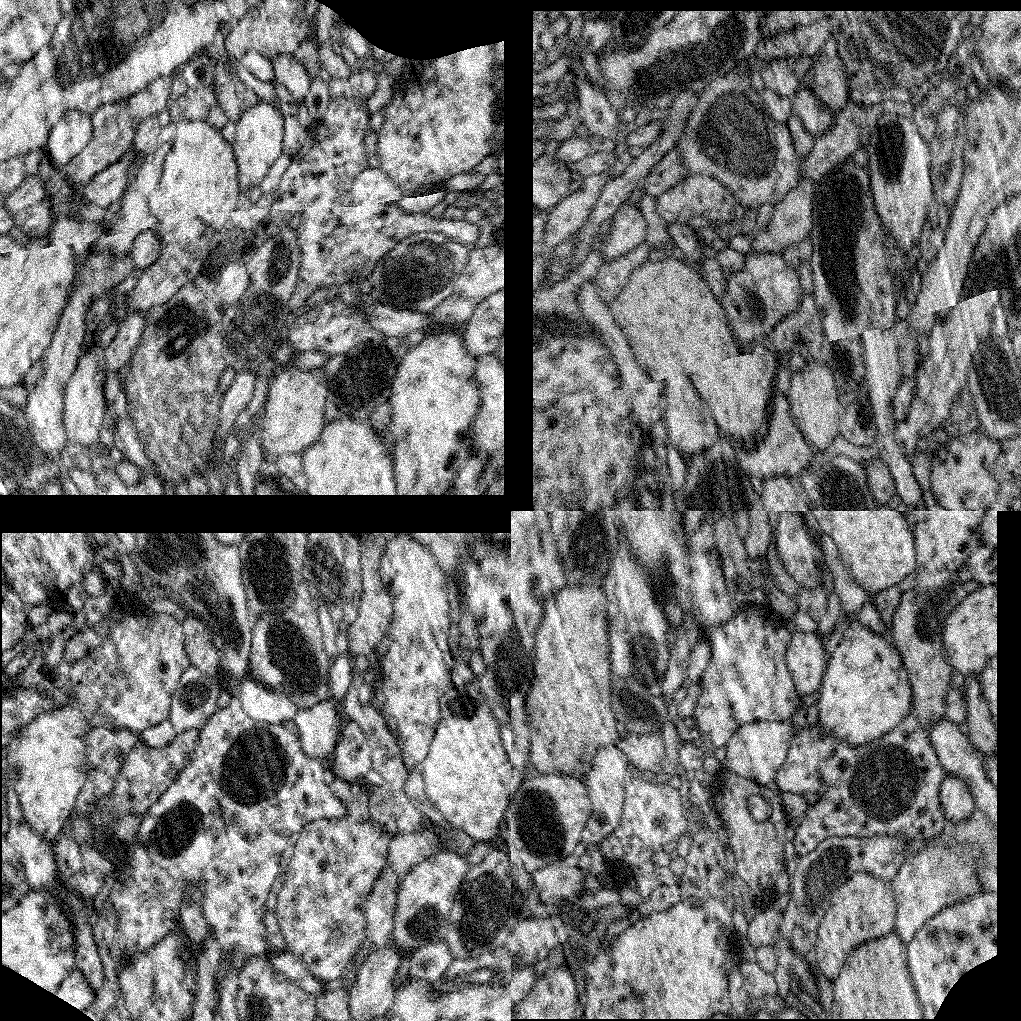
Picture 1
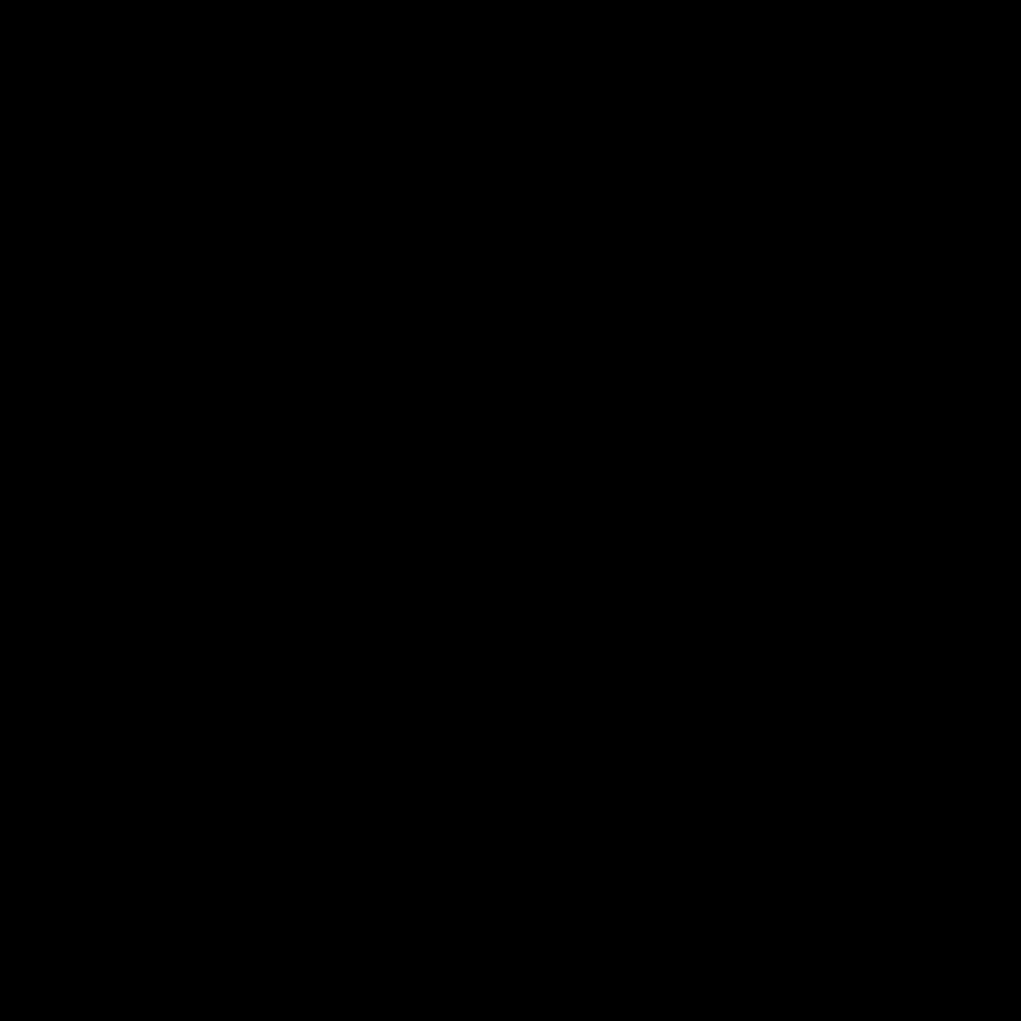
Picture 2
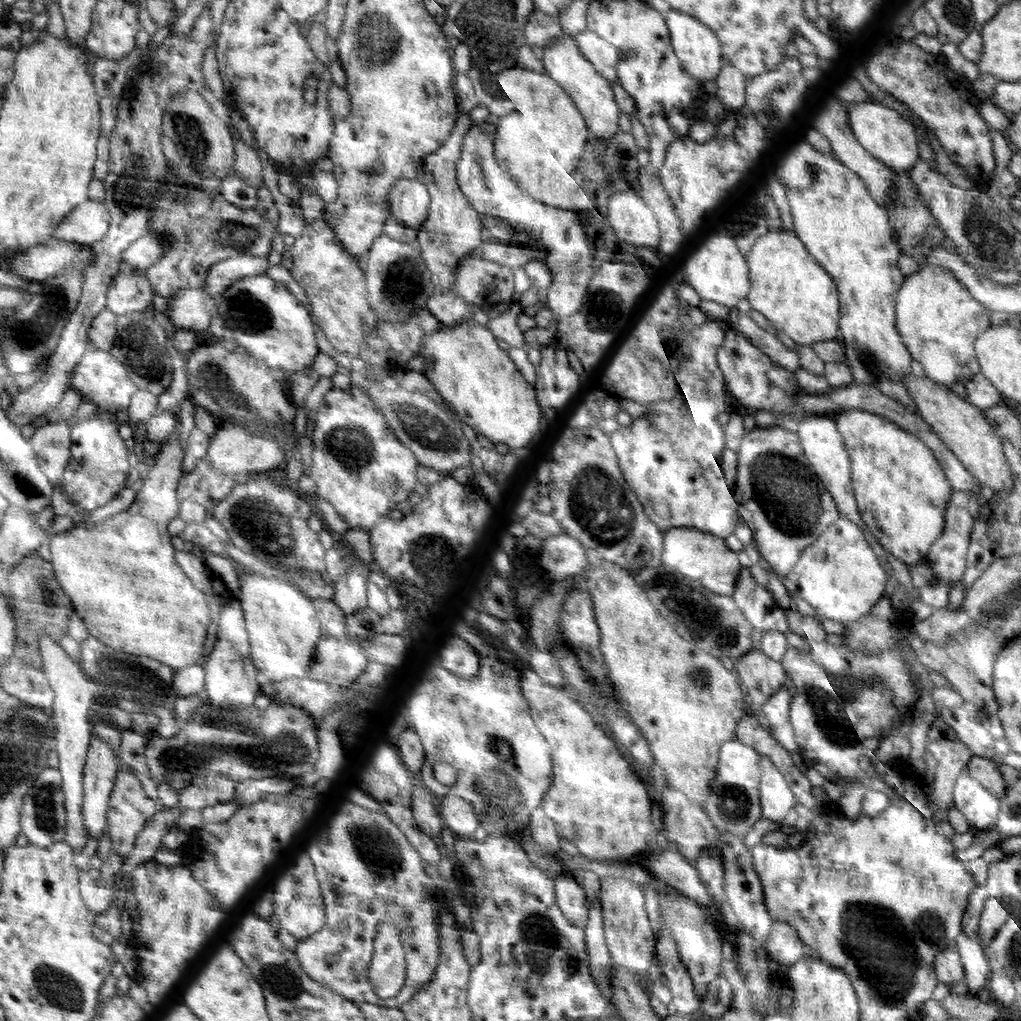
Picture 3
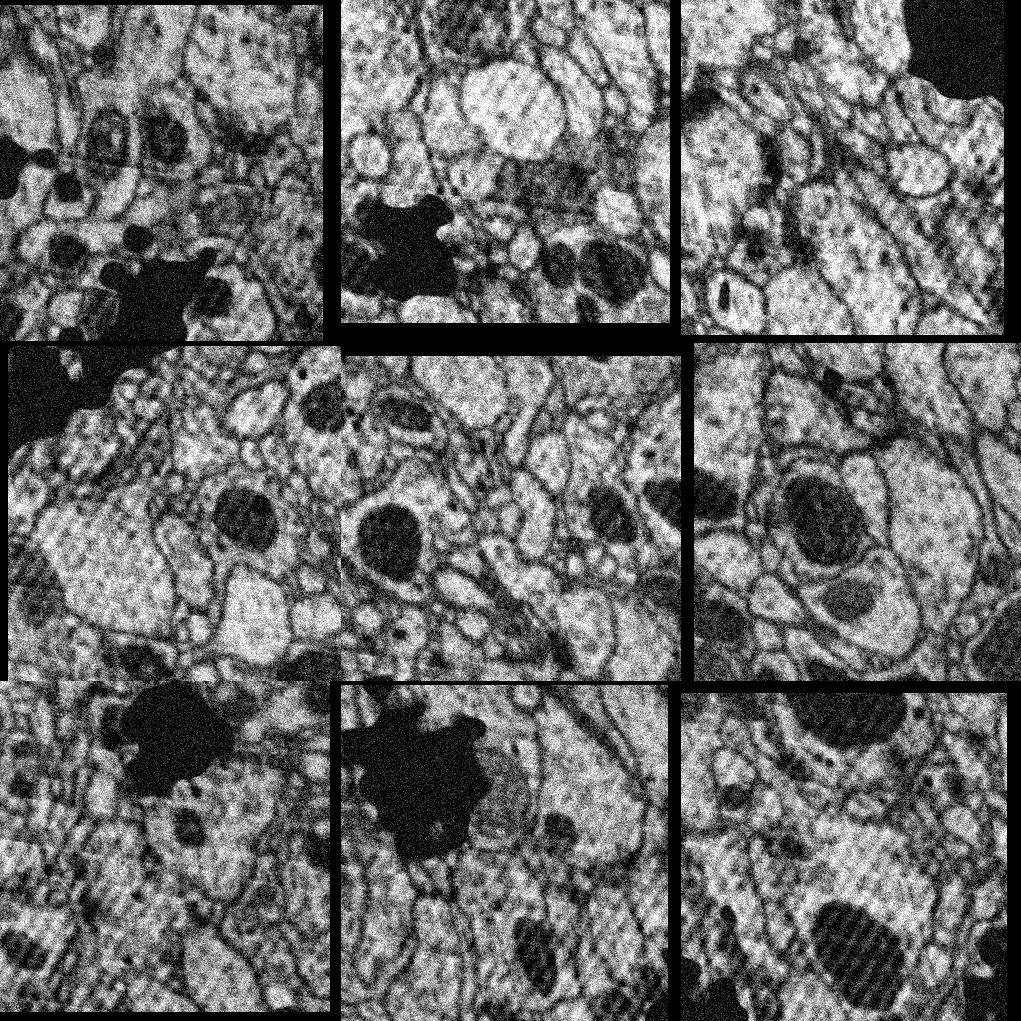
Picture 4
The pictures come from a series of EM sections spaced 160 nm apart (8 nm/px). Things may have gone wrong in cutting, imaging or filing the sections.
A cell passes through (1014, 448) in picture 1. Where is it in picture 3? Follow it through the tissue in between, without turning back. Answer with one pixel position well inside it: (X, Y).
(436, 547)

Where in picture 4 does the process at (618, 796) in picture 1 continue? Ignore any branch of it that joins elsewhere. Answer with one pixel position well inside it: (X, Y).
(766, 809)

